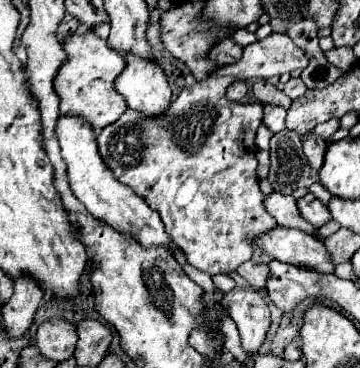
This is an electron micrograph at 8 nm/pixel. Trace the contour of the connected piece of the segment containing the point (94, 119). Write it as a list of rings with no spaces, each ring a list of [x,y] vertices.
[[[87,31],[83,35],[71,35],[63,47],[69,53],[69,61],[59,69],[55,77],[55,91],[61,97],[61,113],[79,115],[85,121],[91,121],[95,133],[101,133],[105,125],[111,125],[127,111],[125,99],[115,91],[113,85],[113,81],[125,69],[125,59],[93,31]]]

